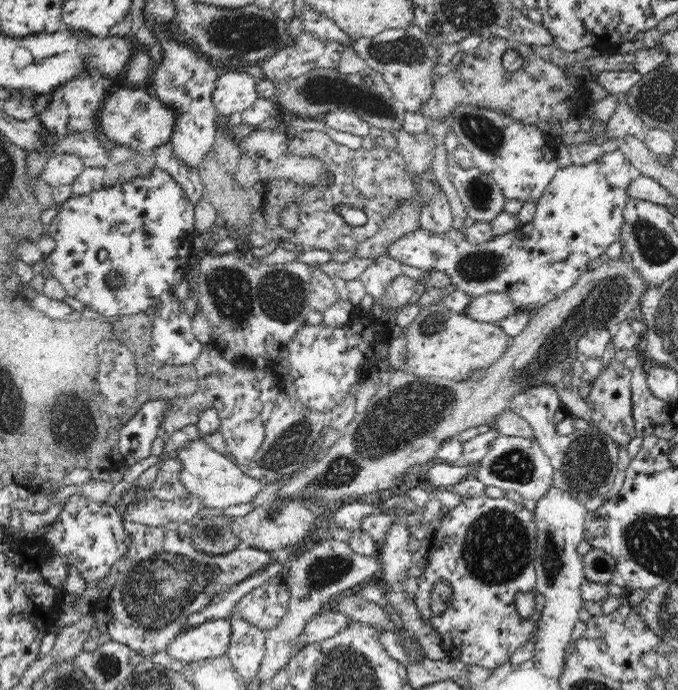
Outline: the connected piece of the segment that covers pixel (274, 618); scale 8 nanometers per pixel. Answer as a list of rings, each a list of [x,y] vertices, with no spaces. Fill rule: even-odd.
[[[261,578],[257,581],[254,589],[250,594],[244,596],[239,603],[233,608],[230,616],[239,616],[244,618],[244,621],[270,632],[276,629],[276,626],[280,625],[284,614],[287,612],[289,605],[289,590],[284,586],[284,584],[268,583]]]

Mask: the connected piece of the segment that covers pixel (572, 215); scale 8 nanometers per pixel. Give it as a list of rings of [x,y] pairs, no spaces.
[[[620,150],[608,152],[582,166],[570,165],[555,172],[552,182],[539,198],[534,220],[514,230],[480,244],[470,244],[460,228],[452,228],[442,234],[434,234],[422,228],[405,234],[388,246],[385,254],[408,266],[426,271],[443,270],[450,276],[452,284],[476,298],[482,294],[505,292],[512,301],[515,311],[534,310],[548,304],[560,293],[572,288],[574,283],[588,271],[588,263],[606,253],[612,242],[620,240],[623,211],[628,202],[629,168],[632,164]]]

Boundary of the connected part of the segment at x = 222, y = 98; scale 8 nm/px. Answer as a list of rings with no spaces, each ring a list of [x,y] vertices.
[[[223,72],[216,80],[215,90],[211,95],[221,118],[241,113],[251,108],[259,99],[256,80],[244,72]]]

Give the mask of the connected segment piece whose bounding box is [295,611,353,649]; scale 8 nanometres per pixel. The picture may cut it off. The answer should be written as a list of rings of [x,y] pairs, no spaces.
[[[326,612],[310,620],[298,640],[296,648],[304,645],[320,642],[327,638],[332,638],[339,634],[345,627],[348,627],[353,621],[342,612]]]

